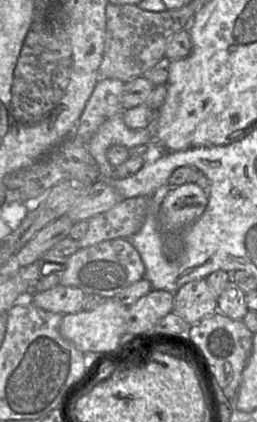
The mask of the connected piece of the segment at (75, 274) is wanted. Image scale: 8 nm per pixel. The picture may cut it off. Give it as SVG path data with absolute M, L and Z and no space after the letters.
M117 238L78 249L69 256L61 272L59 284L77 287L86 294L112 298L121 290L143 279L144 274L145 266L138 251L127 239Z

